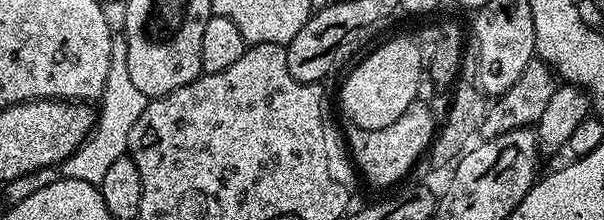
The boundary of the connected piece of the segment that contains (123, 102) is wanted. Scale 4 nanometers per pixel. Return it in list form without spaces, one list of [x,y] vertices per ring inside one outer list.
[[[115,35],[111,42],[111,60],[109,73],[106,76],[106,86],[100,97],[100,110],[92,133],[70,157],[60,166],[63,177],[86,180],[92,185],[99,185],[106,176],[107,169],[120,158],[125,157],[128,151],[128,140],[131,128],[142,112],[148,107],[150,99],[144,92],[139,91],[131,82],[130,70],[126,61],[126,42],[123,35]]]

